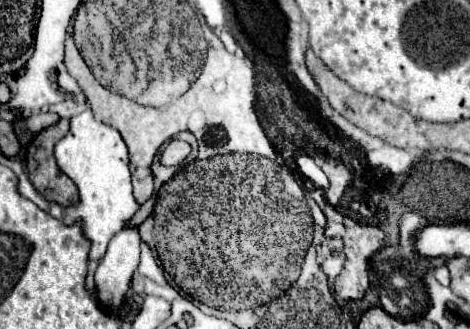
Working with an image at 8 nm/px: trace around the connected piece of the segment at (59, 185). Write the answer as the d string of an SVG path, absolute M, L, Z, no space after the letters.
M59 120L51 128L39 132L27 148L27 172L33 186L49 200L67 206L71 196L77 194L73 180L63 174L55 162L53 146L69 132L69 120Z

